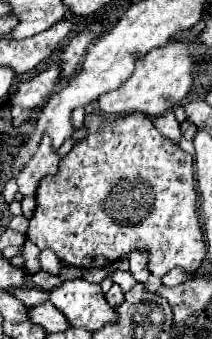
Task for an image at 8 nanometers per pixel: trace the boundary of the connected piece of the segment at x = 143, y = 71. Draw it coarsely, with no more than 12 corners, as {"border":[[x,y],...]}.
{"border":[[170,41],[98,99],[104,115],[162,115],[186,97],[188,43]]}

